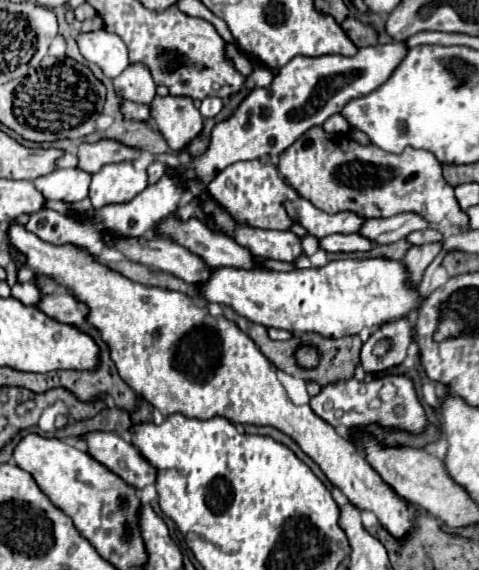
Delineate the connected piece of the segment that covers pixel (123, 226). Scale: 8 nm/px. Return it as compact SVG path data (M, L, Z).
M163 175L159 183L149 185L145 191L141 191L133 201L123 203L123 205L107 205L103 209L91 209L89 213L85 213L83 217L67 217L63 213L51 211L51 209L41 209L37 213L31 215L29 223L25 225L31 233L35 233L37 237L55 243L55 245L65 245L65 243L73 243L79 247L85 247L91 255L99 255L101 249L105 249L103 243L103 233L107 229L107 233L113 235L121 235L121 237L137 237L137 235L145 235L149 229L153 229L153 225L163 219L165 215L169 215L171 211L177 209L177 201L183 195L183 189L177 187L177 179Z

